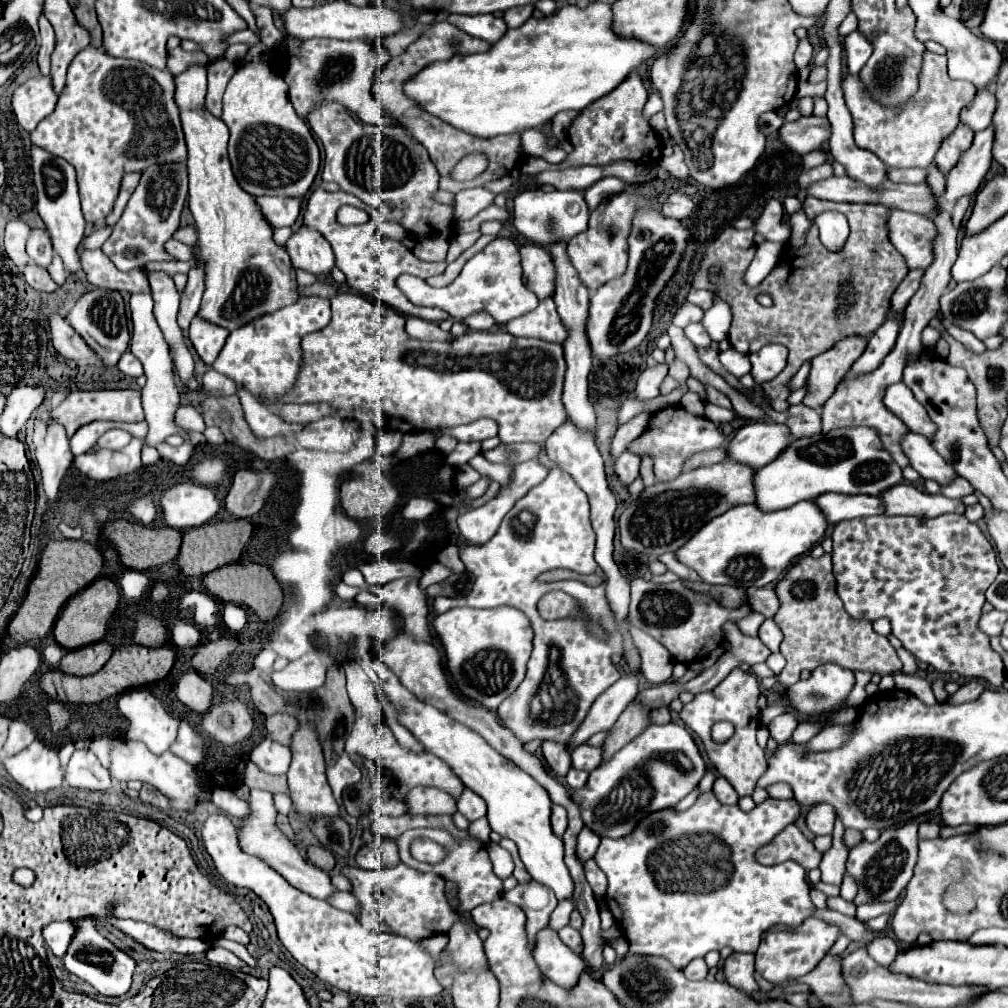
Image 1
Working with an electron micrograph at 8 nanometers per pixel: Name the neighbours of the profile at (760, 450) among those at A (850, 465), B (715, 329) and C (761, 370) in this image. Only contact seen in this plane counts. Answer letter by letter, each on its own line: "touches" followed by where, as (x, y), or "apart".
A: touches (777, 456)
B: apart
C: apart

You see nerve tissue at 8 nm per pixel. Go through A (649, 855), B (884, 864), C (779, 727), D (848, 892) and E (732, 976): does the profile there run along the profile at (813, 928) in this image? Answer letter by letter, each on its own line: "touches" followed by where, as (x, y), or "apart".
A: touches (780, 927)
B: apart
C: apart
D: apart
E: touches (754, 961)

